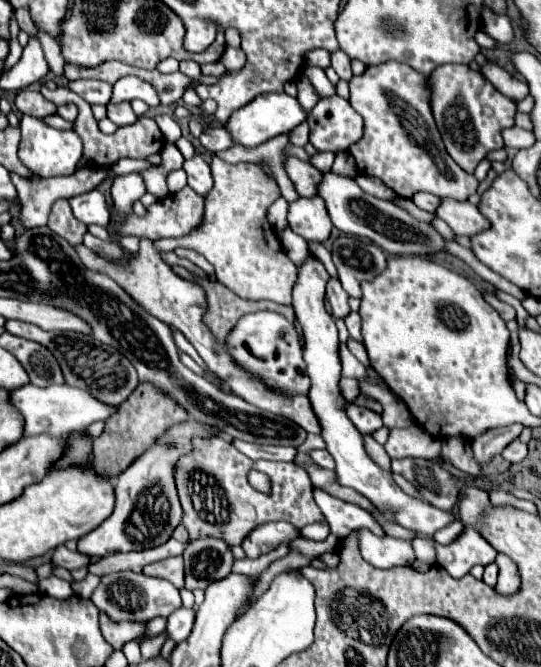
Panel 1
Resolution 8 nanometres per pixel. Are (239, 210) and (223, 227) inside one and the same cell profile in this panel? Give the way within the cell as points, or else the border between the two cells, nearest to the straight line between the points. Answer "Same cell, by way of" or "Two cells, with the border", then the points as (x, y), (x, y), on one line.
Same cell, by way of (228, 206)

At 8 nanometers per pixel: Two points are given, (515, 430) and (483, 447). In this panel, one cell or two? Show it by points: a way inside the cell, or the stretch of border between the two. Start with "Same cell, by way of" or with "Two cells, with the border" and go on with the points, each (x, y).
Same cell, by way of (500, 440)

